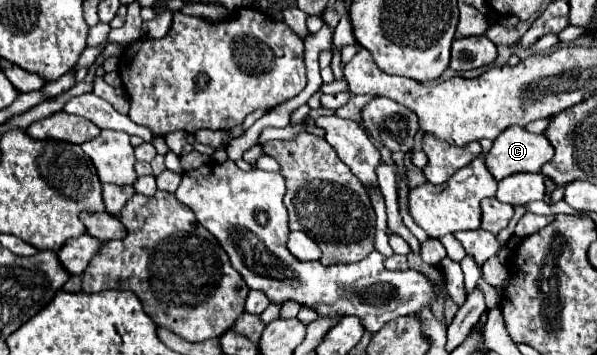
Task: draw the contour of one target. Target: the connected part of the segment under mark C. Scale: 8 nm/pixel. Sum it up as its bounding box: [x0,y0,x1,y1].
[485,127,553,181]

